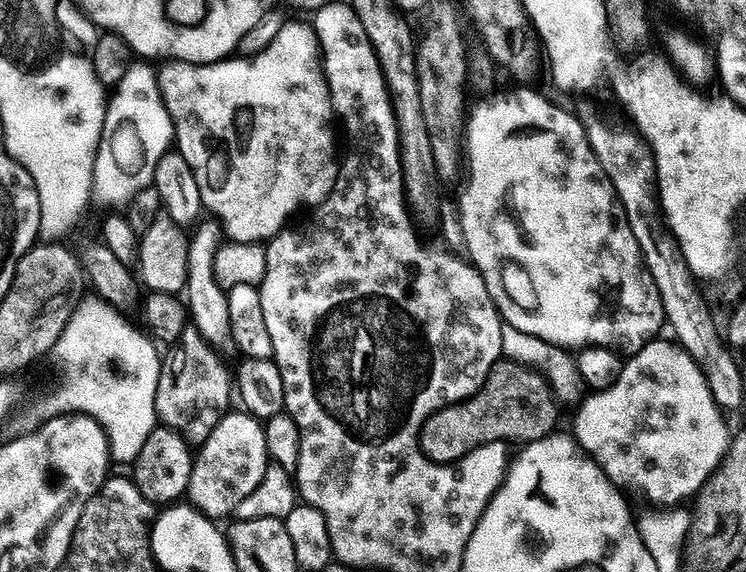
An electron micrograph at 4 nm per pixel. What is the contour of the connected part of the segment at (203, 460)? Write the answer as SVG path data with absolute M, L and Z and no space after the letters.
M229 410L199 448L194 456L186 496L205 516L220 522L223 516L231 517L235 513L238 502L251 494L254 486L262 482L262 474L266 474L270 461L263 423L243 410Z

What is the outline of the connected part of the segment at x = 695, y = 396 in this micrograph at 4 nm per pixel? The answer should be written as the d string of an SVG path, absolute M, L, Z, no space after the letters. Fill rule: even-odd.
M657 338L652 340L646 346L642 346L642 350L631 353L623 361L618 378L609 388L593 391L590 394L593 396L585 395L575 409L575 411L577 410L576 417L572 420L570 432L576 443L591 456L593 462L596 463L596 467L604 471L606 478L611 484L615 484L617 488L625 493L631 494L633 492L634 495L641 496L644 500L649 500L652 503L649 505L652 506L680 506L685 502L691 501L699 493L700 489L703 488L704 483L716 473L716 467L724 460L724 455L728 453L730 431L728 432L728 424L724 421L726 419L725 413L716 405L716 399L714 394L710 392L710 386L704 377L704 371L700 368L700 363L675 339L664 339Z

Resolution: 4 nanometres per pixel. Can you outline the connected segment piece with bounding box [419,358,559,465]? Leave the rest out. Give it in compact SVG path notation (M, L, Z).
M501 358L491 367L486 382L464 401L438 409L420 427L420 451L436 464L457 463L465 454L490 441L528 443L549 435L558 420L558 402L548 381L535 369Z

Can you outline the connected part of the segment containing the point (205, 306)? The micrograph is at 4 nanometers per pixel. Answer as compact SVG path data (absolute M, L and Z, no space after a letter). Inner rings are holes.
M204 218L195 225L194 233L188 241L188 282L186 285L186 310L191 321L208 337L218 350L233 347L230 335L230 310L228 293L216 281L214 260L222 245L222 225L216 218Z

